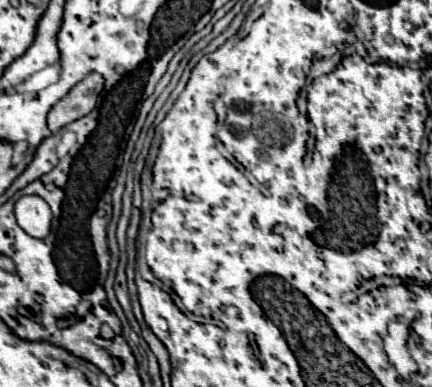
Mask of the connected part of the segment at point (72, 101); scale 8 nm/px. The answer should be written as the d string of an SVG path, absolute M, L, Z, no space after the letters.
M87 75L81 79L61 101L53 105L53 109L47 115L47 125L53 133L59 133L65 125L85 117L95 109L97 95L103 89L103 77L101 75Z

